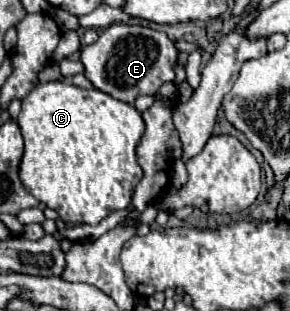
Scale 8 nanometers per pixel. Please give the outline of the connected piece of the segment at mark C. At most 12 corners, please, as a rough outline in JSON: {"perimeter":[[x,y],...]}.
{"perimeter":[[37,84],[17,124],[19,178],[95,226],[143,178],[135,106]]}

